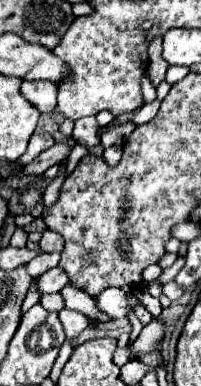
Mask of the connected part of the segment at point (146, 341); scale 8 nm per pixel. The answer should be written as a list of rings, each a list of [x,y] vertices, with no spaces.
[[[151,321],[149,325],[143,327],[143,331],[139,333],[139,337],[131,345],[115,351],[115,355],[113,355],[115,365],[121,367],[127,361],[139,359],[145,353],[155,353],[157,347],[161,345],[163,337],[165,337],[165,321]]]

